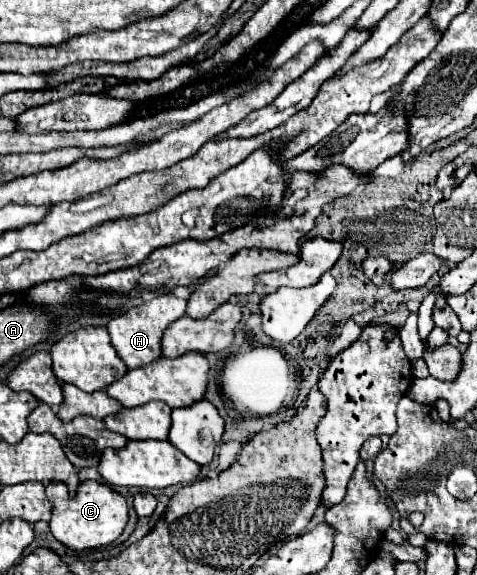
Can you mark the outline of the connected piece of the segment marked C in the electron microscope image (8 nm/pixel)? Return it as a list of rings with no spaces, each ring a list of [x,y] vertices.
[[[86,480],[80,482],[78,492],[74,498],[68,496],[68,488],[62,482],[50,482],[46,486],[46,496],[52,502],[52,518],[50,518],[50,532],[56,540],[72,550],[86,550],[86,548],[100,548],[104,544],[114,542],[126,522],[128,522],[128,506],[122,494],[112,490],[108,484]]]

